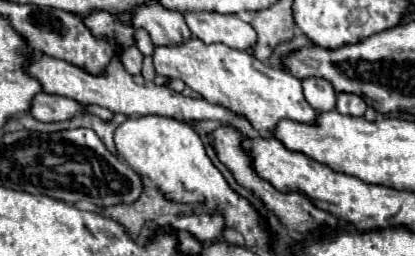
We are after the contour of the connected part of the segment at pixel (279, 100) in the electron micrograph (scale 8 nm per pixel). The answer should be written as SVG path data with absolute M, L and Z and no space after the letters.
M193 37L177 47L157 47L153 65L157 75L181 79L209 103L245 117L255 131L273 133L281 119L309 125L317 123L317 111L307 103L301 81L283 69L265 67L247 51L231 49L223 43L205 45L201 39Z

